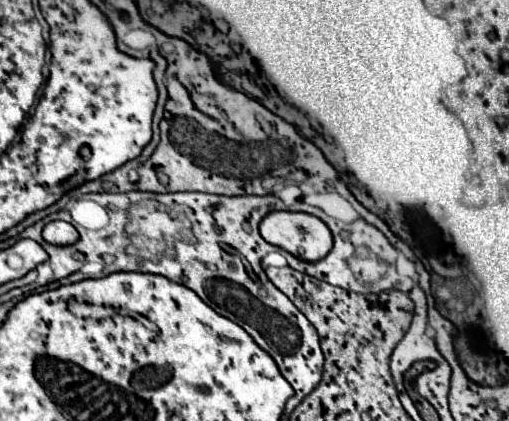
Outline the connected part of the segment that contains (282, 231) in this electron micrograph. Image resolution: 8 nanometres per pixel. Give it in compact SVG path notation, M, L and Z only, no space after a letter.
M274 210L274 212L266 214L264 220L260 222L260 236L268 244L278 246L304 262L318 262L332 248L332 234L330 234L328 226L320 218L304 214L304 212L276 212Z

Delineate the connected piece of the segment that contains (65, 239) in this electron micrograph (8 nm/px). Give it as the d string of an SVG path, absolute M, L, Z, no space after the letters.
M56 220L56 222L50 222L50 224L44 226L42 236L50 244L66 246L66 244L74 244L74 240L78 240L78 230L72 224L68 224L68 222Z

